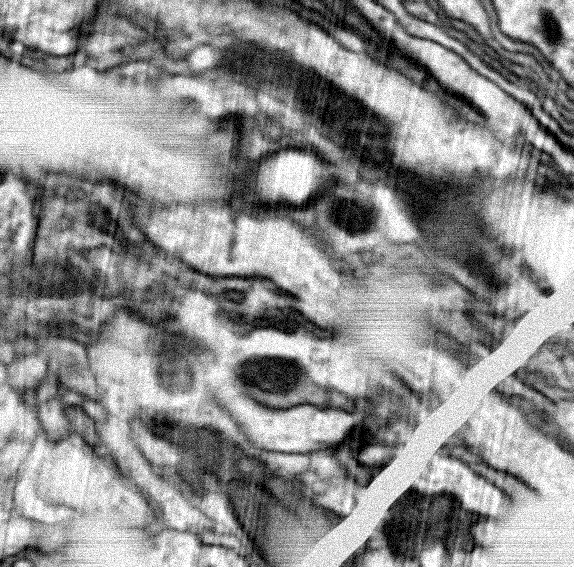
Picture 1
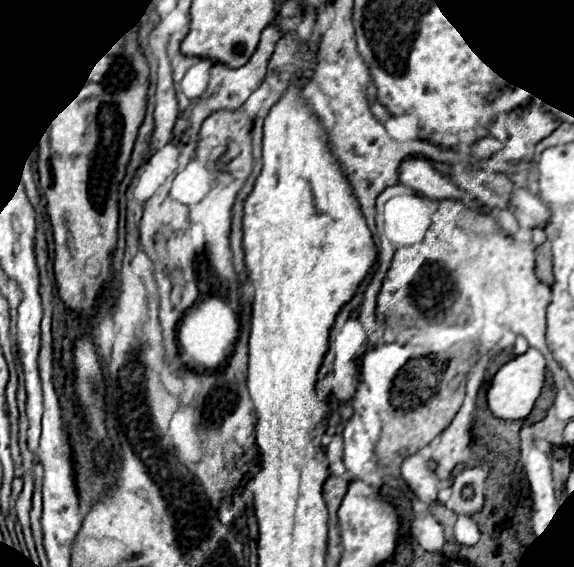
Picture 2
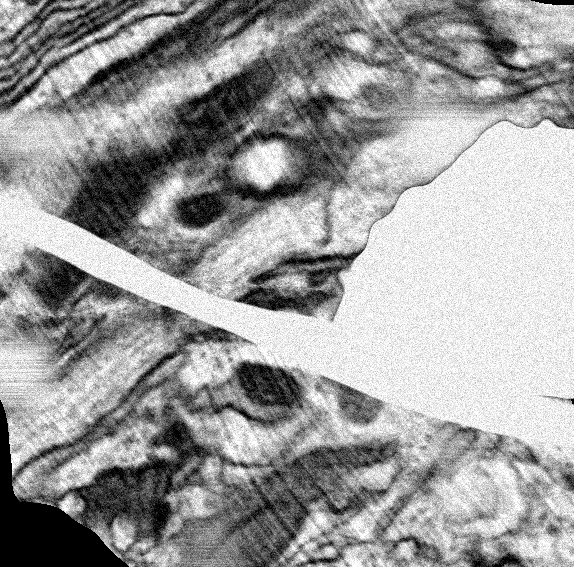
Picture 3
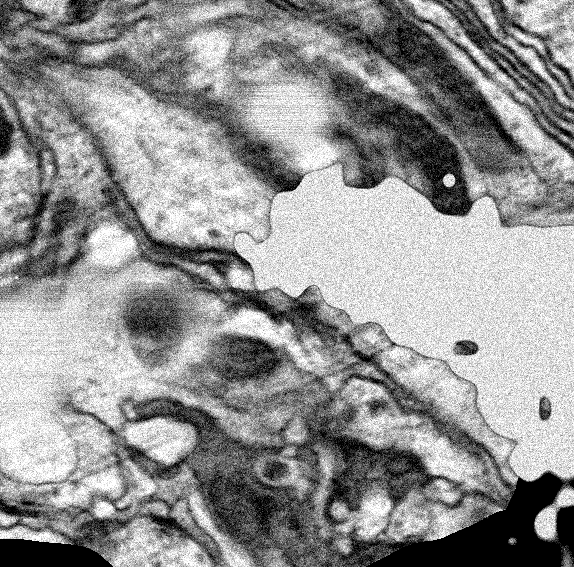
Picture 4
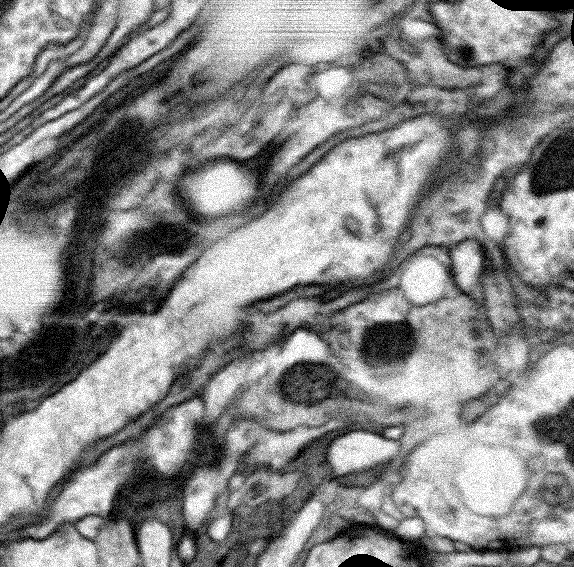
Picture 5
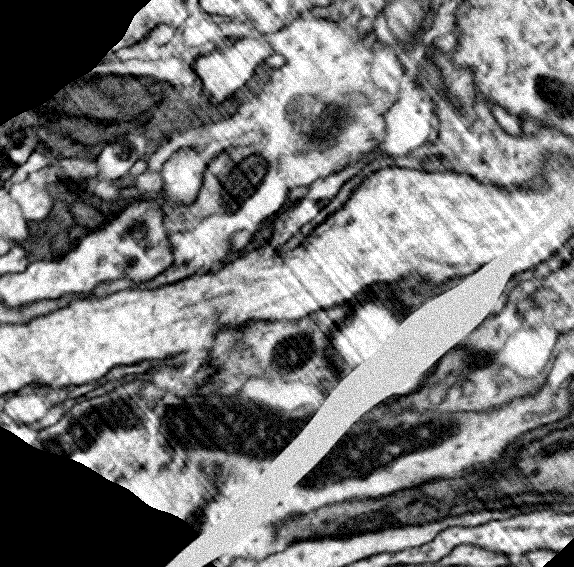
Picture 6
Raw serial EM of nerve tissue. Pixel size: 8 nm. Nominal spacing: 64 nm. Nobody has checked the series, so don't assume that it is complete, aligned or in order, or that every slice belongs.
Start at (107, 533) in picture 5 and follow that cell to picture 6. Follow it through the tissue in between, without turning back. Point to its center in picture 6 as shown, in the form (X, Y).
(8, 221)

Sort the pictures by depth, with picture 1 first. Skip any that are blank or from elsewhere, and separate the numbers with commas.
1, 3, 6, 4, 2, 5

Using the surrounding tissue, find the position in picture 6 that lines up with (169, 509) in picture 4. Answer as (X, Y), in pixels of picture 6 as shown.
(158, 43)

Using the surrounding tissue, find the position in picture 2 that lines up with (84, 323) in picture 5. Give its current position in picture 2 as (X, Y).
(224, 530)

